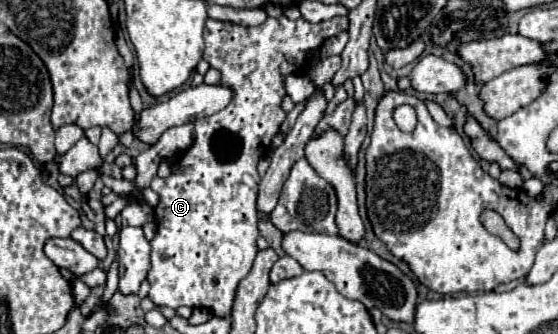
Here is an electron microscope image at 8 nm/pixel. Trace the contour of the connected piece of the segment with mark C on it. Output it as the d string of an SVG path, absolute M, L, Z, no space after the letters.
M278 16L266 18L266 22L252 28L212 18L206 22L204 60L210 64L210 68L216 68L222 74L220 84L230 88L234 96L224 110L196 120L194 142L178 158L180 170L172 172L168 178L154 178L150 184L150 188L160 196L160 202L154 208L158 230L150 242L152 266L148 272L148 296L156 306L208 308L218 318L230 316L238 282L250 272L258 252L256 196L260 176L256 172L256 164L262 158L262 154L270 150L272 138L276 136L280 124L286 118L286 112L282 110L282 100L286 96L284 80L290 74L306 74L306 68L310 66L310 54L316 52L324 44L324 40L344 30L348 30L348 16L336 16L318 24L312 24L304 18L290 20L286 16Z

